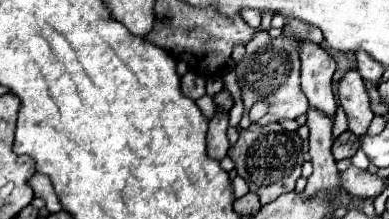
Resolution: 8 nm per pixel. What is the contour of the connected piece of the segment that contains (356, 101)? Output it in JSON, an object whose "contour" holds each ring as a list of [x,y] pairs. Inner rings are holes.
{"contour":[[[349,71],[341,83],[339,83],[339,103],[347,113],[349,119],[349,131],[353,131],[357,137],[363,137],[373,113],[371,113],[371,103],[367,97],[365,81],[359,75],[359,71]]]}

